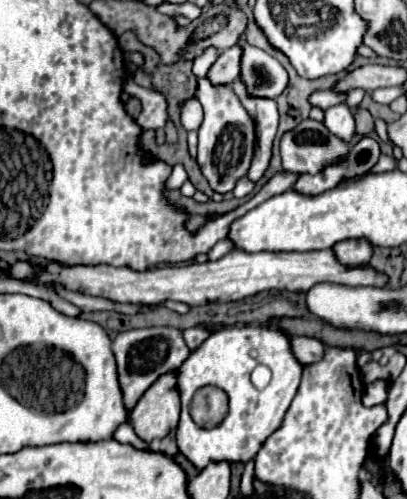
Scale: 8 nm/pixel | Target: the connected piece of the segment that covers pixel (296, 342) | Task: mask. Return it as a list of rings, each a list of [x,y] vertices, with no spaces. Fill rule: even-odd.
[[[290,337],[290,345],[292,345],[292,353],[294,353],[296,361],[300,361],[300,365],[316,363],[316,361],[320,361],[320,357],[324,353],[322,341],[316,341],[312,337]]]

